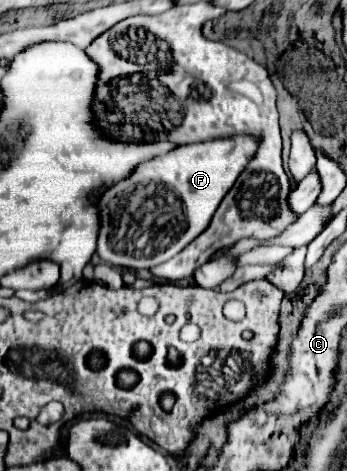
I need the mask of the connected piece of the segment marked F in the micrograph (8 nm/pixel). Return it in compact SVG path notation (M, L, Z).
M234 134L230 138L216 138L210 142L178 146L176 150L158 156L156 160L150 160L148 164L140 164L132 180L124 180L124 184L110 188L100 198L102 228L100 228L96 254L106 264L122 266L130 270L150 270L152 266L170 260L208 228L220 200L232 188L236 178L244 172L248 162L256 156L258 146L260 146L258 136Z

